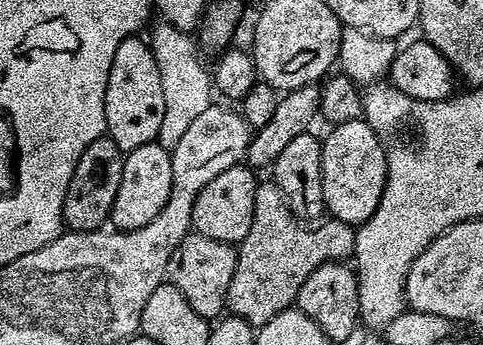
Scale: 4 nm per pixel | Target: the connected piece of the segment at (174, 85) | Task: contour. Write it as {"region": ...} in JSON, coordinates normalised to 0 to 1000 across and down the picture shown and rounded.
{"region":[[[335,55],[323,58],[308,122],[319,174],[333,214],[333,252],[340,270],[342,330],[335,339],[333,374],[327,377],[325,409],[337,429],[354,435],[375,403],[391,365],[424,328],[424,316],[441,304],[441,223],[416,183],[406,116],[383,90],[350,72]]]}

